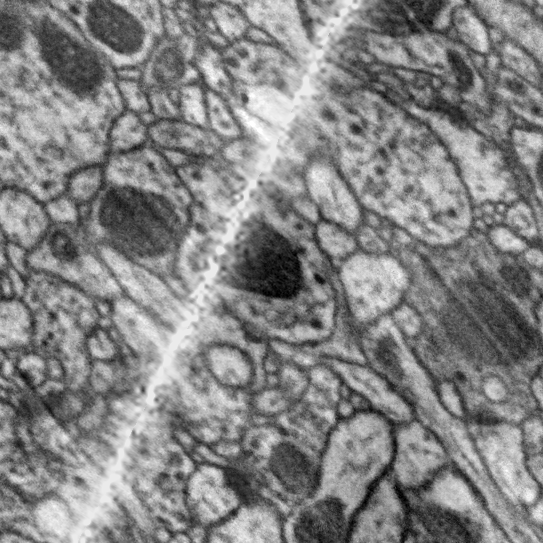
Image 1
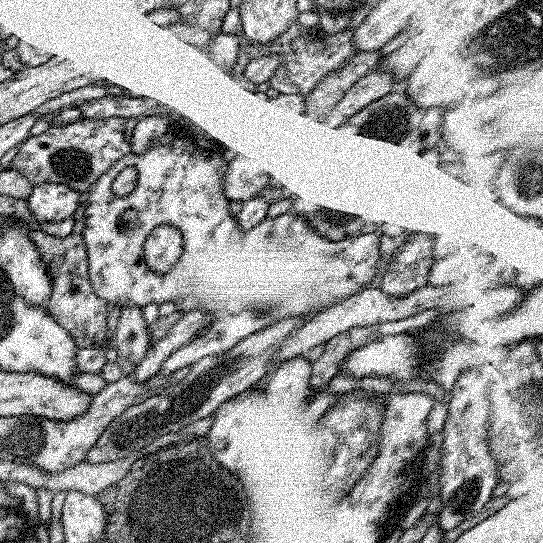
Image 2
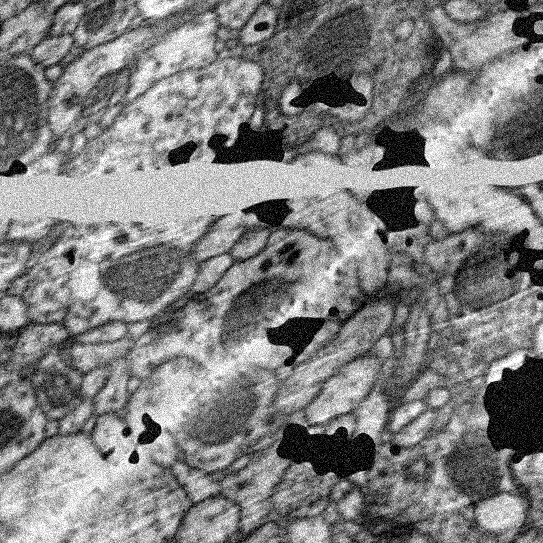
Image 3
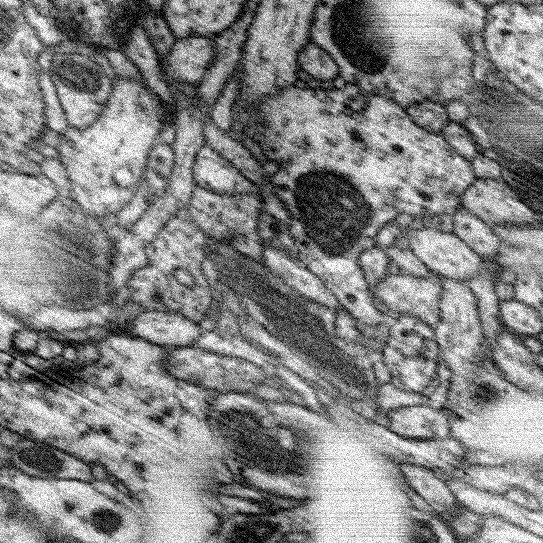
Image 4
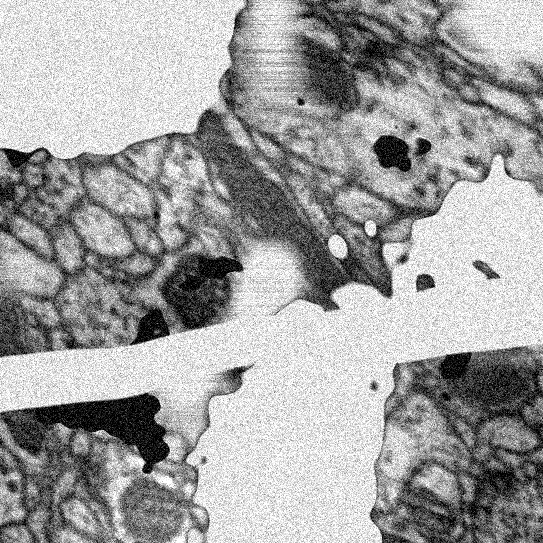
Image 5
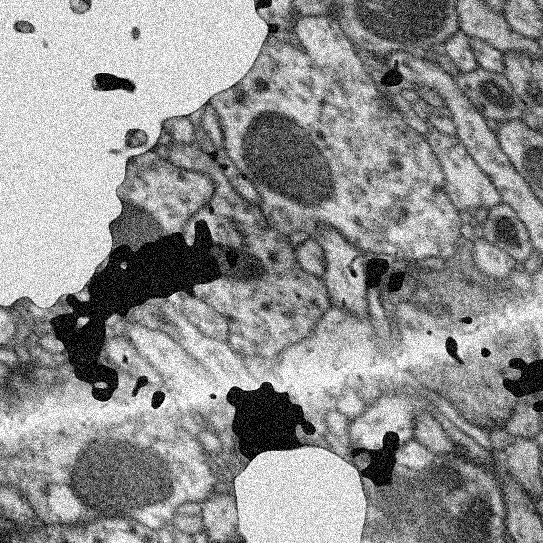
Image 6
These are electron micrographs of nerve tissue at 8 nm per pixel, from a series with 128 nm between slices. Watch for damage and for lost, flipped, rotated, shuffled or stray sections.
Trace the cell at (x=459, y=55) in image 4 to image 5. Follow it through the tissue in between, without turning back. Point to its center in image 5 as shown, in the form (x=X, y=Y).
(x=77, y=511)

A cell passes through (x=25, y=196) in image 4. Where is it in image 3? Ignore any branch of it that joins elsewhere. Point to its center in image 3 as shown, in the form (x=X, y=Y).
(x=470, y=44)

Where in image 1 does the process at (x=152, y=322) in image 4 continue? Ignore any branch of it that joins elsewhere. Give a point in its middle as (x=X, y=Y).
(x=336, y=243)

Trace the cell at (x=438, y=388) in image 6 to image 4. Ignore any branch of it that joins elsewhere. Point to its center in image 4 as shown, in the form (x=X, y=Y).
(x=63, y=256)

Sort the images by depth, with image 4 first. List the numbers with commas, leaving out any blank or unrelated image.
4, 5, 2, 1, 3, 6

